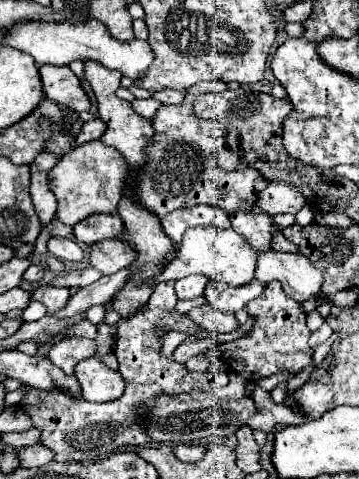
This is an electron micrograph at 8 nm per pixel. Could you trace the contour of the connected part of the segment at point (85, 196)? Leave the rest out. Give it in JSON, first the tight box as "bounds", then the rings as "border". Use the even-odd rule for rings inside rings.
{"bounds":[48,140,126,224],"border":[[[100,140],[76,146],[66,152],[58,164],[48,172],[48,188],[56,196],[56,220],[64,224],[78,224],[90,214],[114,214],[118,198],[122,194],[122,184],[126,176],[126,162],[118,150],[102,144]]]}

